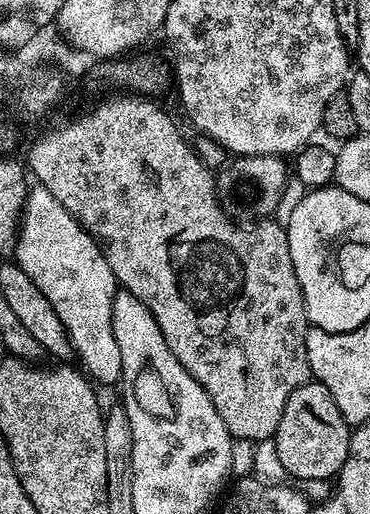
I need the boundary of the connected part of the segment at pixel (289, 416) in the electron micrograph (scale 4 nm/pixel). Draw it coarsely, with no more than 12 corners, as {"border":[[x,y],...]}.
{"border":[[330,389],[290,393],[274,440],[285,476],[328,481],[352,437]]}

